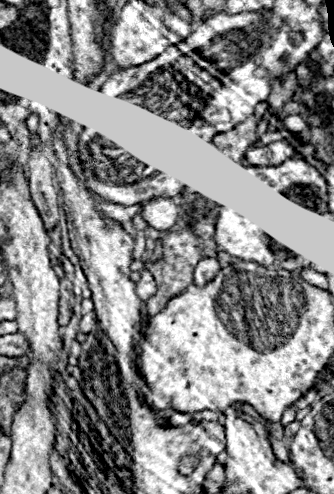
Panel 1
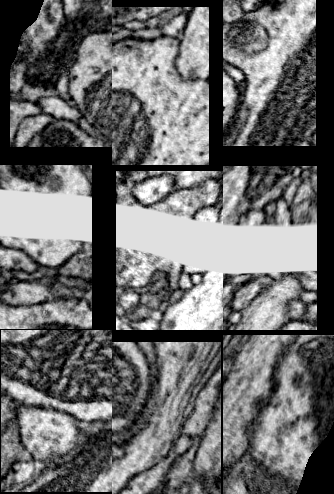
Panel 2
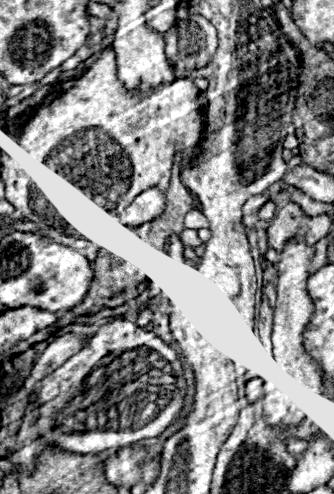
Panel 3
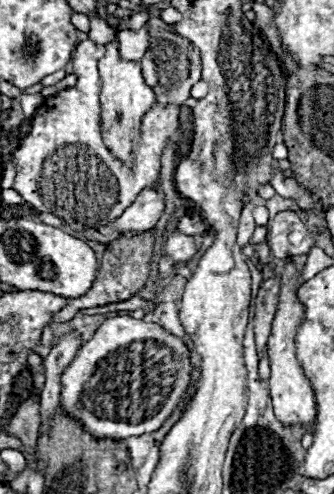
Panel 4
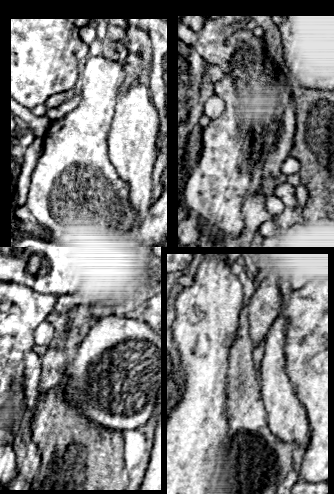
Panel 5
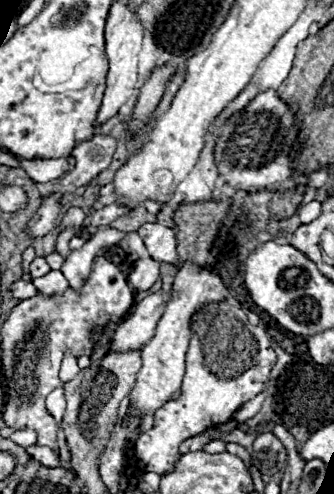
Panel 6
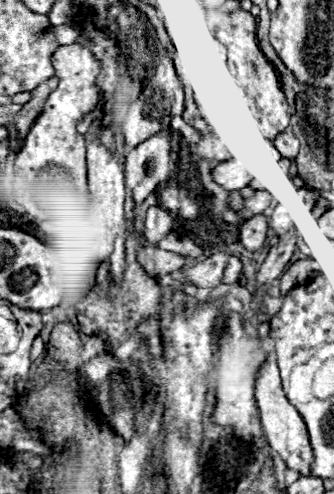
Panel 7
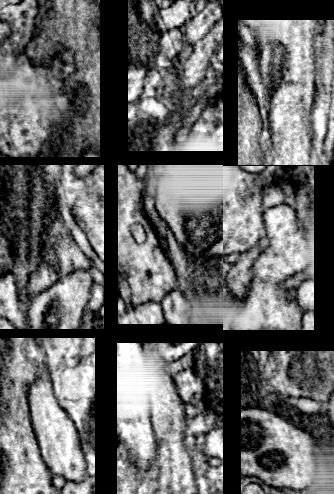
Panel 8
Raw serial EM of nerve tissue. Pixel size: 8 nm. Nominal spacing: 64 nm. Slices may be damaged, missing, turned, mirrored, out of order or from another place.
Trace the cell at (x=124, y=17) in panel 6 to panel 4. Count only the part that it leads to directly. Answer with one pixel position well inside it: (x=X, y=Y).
(x=294, y=405)

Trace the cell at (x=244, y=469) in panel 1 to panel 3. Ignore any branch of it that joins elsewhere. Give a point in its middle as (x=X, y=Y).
(x=143, y=65)

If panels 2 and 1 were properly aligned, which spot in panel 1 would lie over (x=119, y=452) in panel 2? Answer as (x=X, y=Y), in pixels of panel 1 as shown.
(x=92, y=77)

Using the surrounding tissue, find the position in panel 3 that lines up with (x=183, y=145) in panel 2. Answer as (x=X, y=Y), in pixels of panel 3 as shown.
(x=161, y=152)

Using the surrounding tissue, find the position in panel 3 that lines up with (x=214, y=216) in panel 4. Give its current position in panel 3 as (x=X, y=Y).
(x=217, y=213)

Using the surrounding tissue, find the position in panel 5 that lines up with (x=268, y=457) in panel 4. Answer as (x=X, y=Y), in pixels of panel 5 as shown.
(x=262, y=464)

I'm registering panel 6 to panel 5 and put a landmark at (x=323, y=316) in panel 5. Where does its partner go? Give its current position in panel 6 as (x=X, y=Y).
(x=46, y=123)

